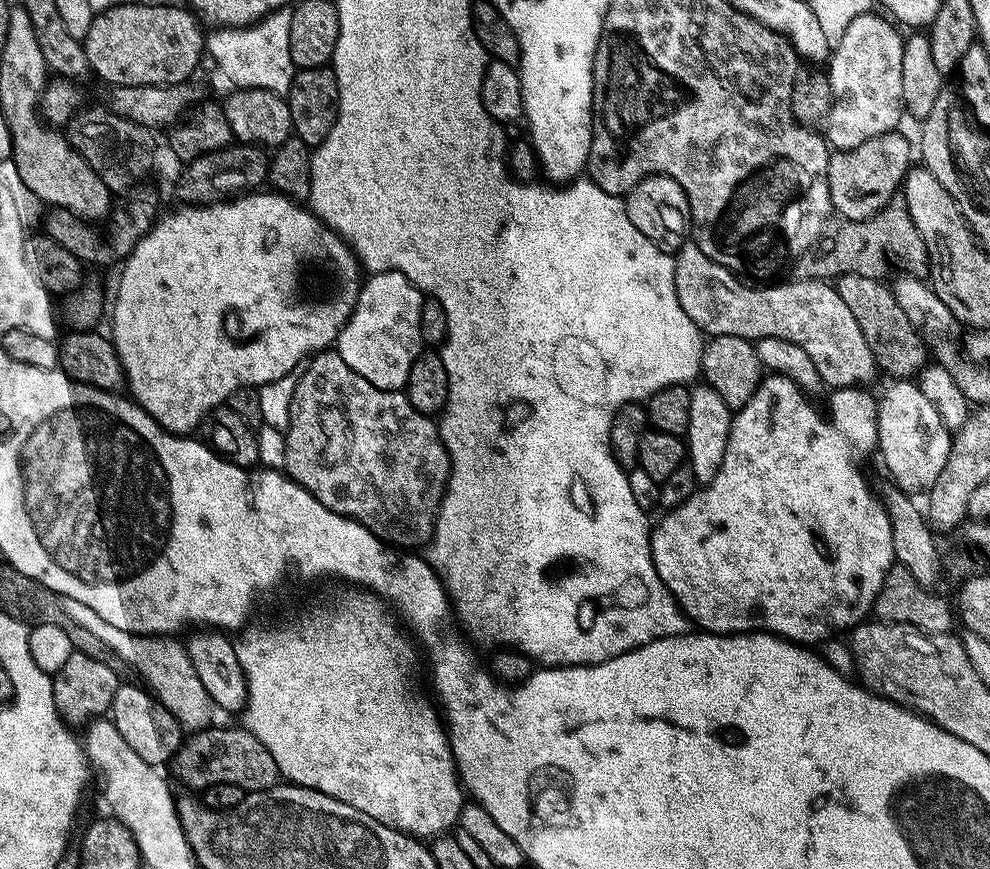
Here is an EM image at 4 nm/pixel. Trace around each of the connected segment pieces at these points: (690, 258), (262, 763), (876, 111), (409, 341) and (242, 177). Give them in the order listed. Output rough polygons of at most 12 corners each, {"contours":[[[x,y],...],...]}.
{"contours":[[[681,244],[678,302],[701,333],[786,338],[832,390],[878,376],[831,283],[755,288]],[[209,726],[176,751],[185,789],[264,792],[278,762],[247,728]],[[864,12],[826,64],[836,150],[901,127],[905,37]],[[373,272],[334,348],[398,392],[422,351],[425,297]],[[237,143],[186,164],[185,205],[214,204],[261,187],[270,156]]]}

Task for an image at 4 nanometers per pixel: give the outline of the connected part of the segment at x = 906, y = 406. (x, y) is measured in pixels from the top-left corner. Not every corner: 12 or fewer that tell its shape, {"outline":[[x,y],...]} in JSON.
{"outline":[[919,383],[876,409],[878,456],[905,492],[931,489],[953,433]]}

